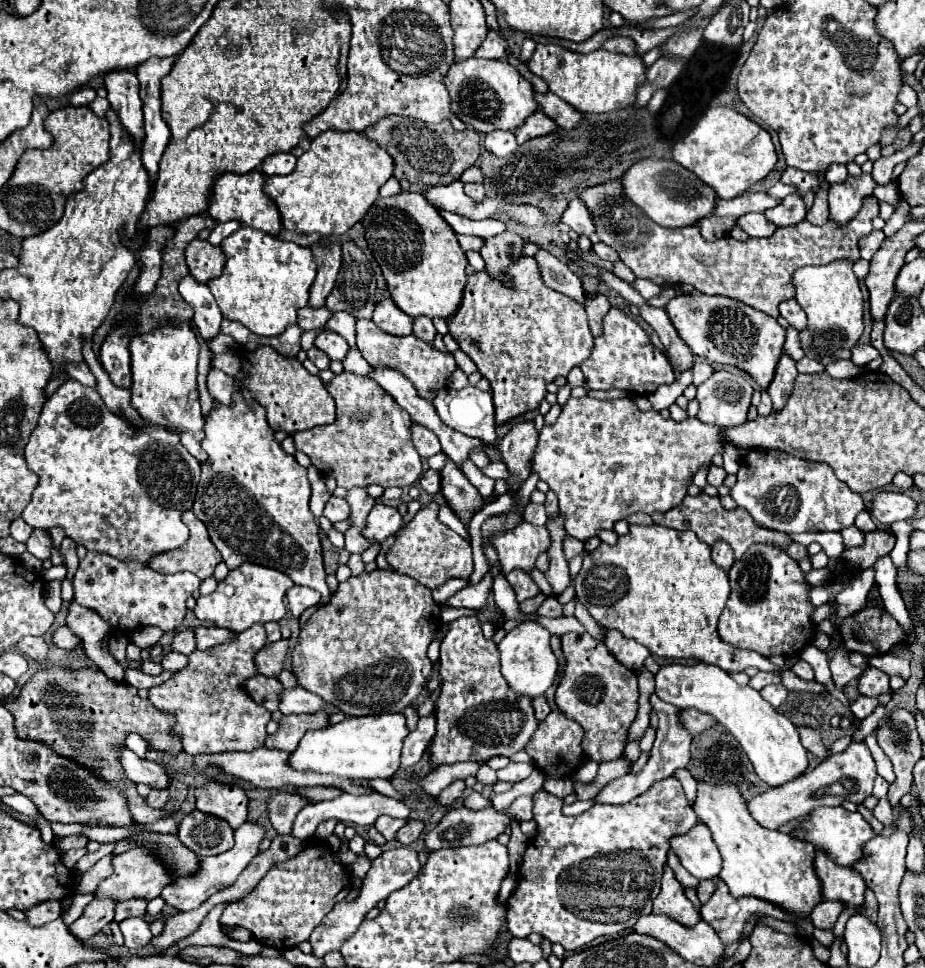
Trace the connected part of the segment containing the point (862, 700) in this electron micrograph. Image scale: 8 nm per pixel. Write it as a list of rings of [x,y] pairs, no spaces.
[[[859,697],[853,705],[851,705],[851,711],[853,711],[853,715],[857,717],[857,719],[865,719],[865,717],[869,717],[871,713],[873,713],[873,709],[877,707],[877,699],[873,699],[873,697]]]

